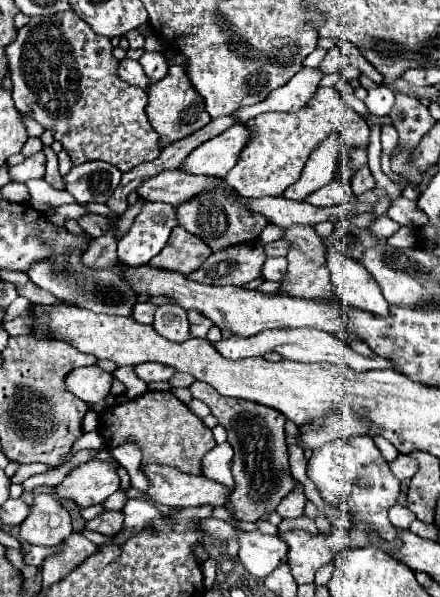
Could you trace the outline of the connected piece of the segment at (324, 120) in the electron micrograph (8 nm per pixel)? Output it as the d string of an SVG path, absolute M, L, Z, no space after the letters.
M319 88L313 98L297 112L267 112L251 118L245 124L251 130L251 138L239 156L237 164L227 172L225 182L239 194L239 196L281 196L287 186L297 182L309 154L331 134L337 132L345 142L345 150L339 158L335 178L343 178L343 174L351 166L351 150L367 148L369 146L369 126L367 122L345 106L339 92L335 88Z

